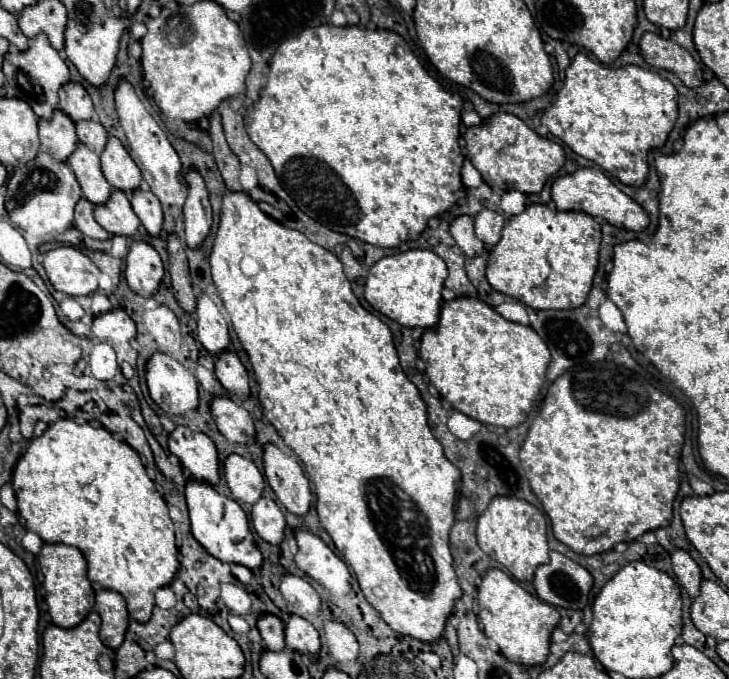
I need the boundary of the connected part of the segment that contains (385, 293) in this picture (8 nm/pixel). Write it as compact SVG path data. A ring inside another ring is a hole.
M410 249L392 257L382 257L372 265L364 285L366 301L386 317L406 327L434 327L438 323L444 279L448 267L434 251Z

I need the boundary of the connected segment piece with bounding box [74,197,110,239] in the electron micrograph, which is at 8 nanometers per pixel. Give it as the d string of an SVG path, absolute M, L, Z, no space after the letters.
M82 197L76 205L76 215L74 215L74 225L88 237L92 239L110 239L110 233L100 227L94 219L94 205L86 203L86 197Z

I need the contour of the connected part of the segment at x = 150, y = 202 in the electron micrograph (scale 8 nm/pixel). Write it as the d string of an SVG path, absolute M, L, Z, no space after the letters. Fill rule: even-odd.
M134 189L130 193L130 201L132 201L134 213L138 215L138 219L146 227L146 231L150 235L158 235L162 231L162 221L164 221L160 199L152 191Z

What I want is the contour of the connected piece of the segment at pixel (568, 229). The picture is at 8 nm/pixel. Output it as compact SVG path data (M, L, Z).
M532 203L520 215L506 221L502 239L490 251L486 279L496 291L528 307L576 309L590 293L598 269L600 241L600 223L592 215Z

